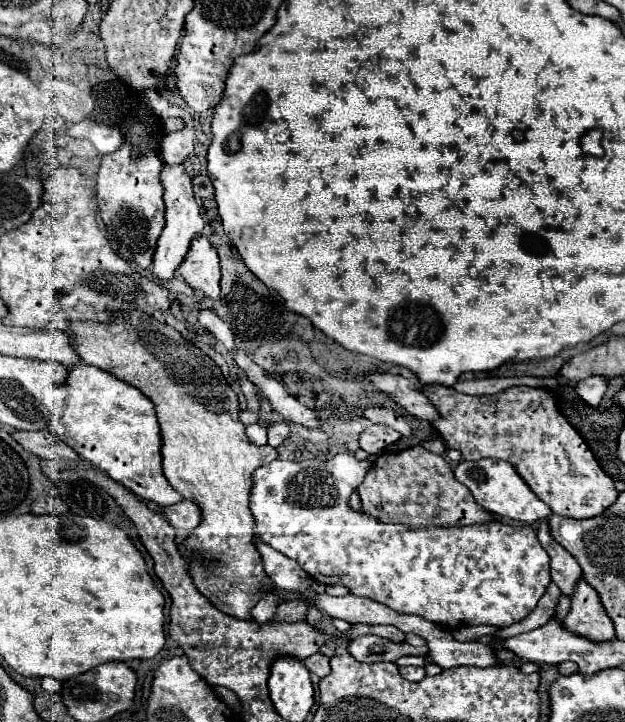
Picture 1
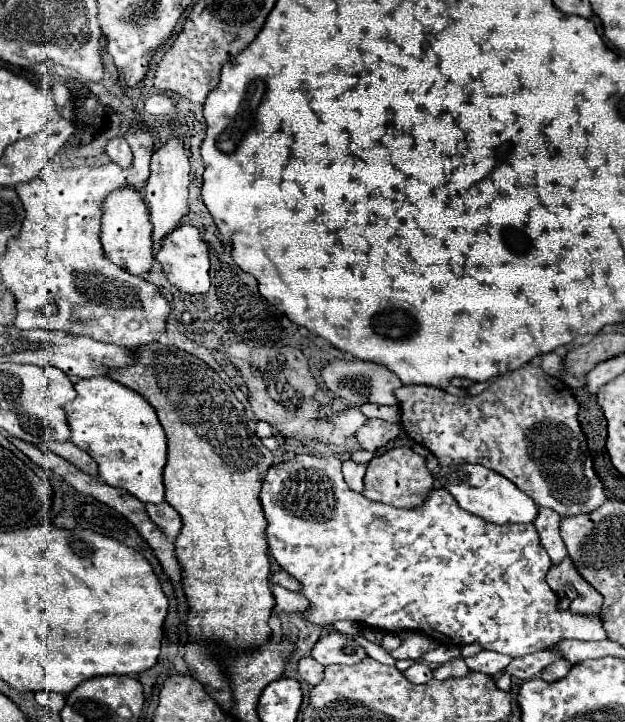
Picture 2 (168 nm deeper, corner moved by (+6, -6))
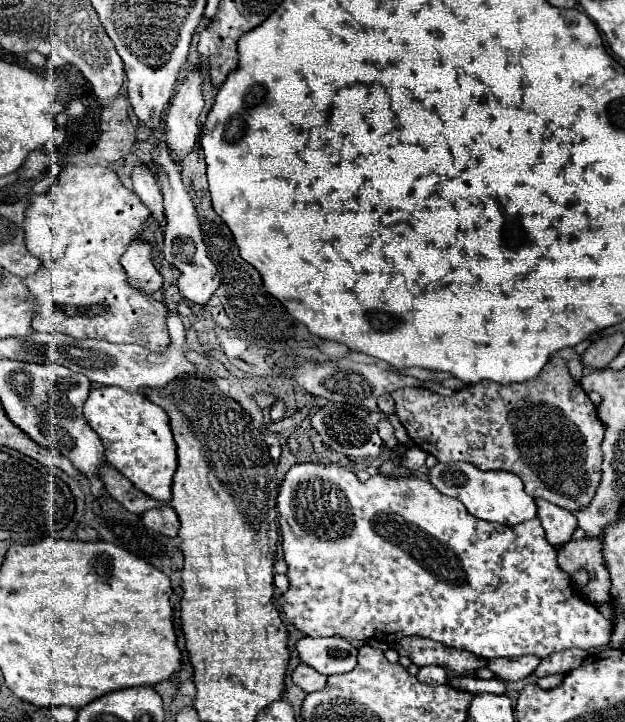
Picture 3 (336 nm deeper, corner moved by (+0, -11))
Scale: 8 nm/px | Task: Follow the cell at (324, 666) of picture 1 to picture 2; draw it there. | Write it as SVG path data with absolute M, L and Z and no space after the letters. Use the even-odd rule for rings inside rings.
M303 657L303 659L299 659L299 663L297 663L297 673L299 673L299 677L301 677L303 681L307 681L311 687L317 685L317 683L321 683L321 679L323 679L323 669L325 669L325 667L321 667L321 663L317 663L313 657Z

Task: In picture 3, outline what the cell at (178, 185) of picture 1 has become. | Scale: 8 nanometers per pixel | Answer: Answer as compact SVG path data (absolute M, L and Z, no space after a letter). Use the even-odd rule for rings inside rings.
M189 72L185 82L177 88L169 110L165 114L165 132L163 142L175 158L175 164L183 164L183 158L195 148L199 138L199 114L203 110L203 94L201 94L203 72Z

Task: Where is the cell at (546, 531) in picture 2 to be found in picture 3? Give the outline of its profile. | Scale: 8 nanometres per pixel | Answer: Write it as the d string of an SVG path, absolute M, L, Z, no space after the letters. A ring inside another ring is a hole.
M537 500L537 516L551 546L561 548L563 544L569 544L577 528L577 518L569 510L563 510L547 500Z

